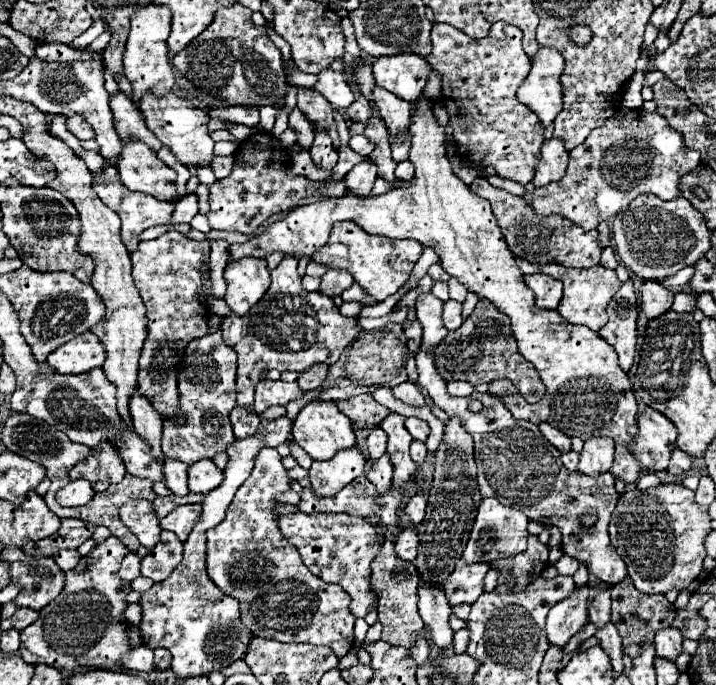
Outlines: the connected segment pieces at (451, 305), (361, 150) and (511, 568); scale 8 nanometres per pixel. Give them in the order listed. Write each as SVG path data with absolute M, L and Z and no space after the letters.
M447 300L443 306L443 326L447 330L457 330L461 324L463 324L461 304L455 300Z
M359 134L359 136L351 136L349 138L349 148L361 156L369 156L369 152L373 152L373 144L369 144L369 140Z
M529 536L527 550L523 554L509 556L509 560L493 562L491 566L497 566L501 570L499 580L503 580L503 586L497 586L497 592L507 592L507 574L509 572L517 578L515 580L517 584L513 586L515 590L519 590L519 586L529 584L529 580L535 580L537 576L541 576L543 568L547 566L547 554L549 554L549 546L541 544L537 540L537 536Z

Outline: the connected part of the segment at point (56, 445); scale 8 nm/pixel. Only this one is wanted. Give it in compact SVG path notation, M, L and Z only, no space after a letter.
M11 414L5 424L3 424L3 432L1 432L1 440L3 444L7 446L7 450L19 454L19 456L25 456L41 466L45 466L47 470L47 478L51 480L51 486L55 486L55 490L59 490L61 486L67 484L67 474L71 470L73 464L77 464L77 460L83 460L87 454L89 454L89 448L83 446L83 444L75 444L71 442L65 432L59 432L55 430L51 424L39 420L39 418L33 418L33 416L27 416L27 414Z

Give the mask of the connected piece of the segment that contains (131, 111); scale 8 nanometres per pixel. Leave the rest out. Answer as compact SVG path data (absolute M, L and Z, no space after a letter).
M123 94L111 96L111 108L113 108L113 120L115 120L115 130L123 142L129 140L141 140L145 142L153 152L159 152L163 146L161 140L145 126L145 120L137 106Z

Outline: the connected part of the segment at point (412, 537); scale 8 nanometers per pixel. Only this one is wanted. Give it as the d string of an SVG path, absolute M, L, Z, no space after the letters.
M401 532L395 540L395 552L401 560L415 560L417 556L417 532Z

